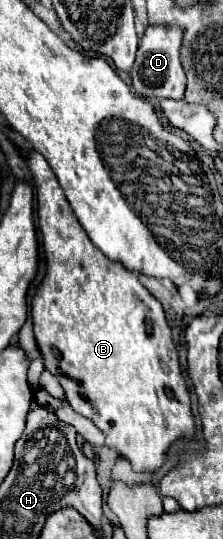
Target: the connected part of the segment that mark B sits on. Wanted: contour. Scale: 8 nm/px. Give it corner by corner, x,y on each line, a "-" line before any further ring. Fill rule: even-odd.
31,149
27,165
37,189
37,219
45,251
45,277
37,285
31,301
33,333
43,365
59,379
67,403
83,417
89,417
107,435
105,445
115,447
119,455
127,457
135,471
155,471
161,467
167,447
181,435
193,437
195,431
191,399
185,379
181,377
179,357
165,321
165,311
133,271
123,269
123,265
105,257
91,243
47,161

